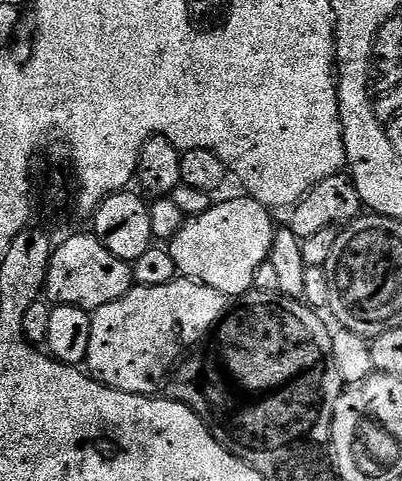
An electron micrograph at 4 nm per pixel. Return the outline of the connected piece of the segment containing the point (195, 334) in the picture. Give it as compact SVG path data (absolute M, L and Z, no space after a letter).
M186 276L160 286L132 285L125 297L91 314L86 369L92 378L115 390L154 395L158 391L155 389L172 377L175 361L182 356L183 350L197 345L207 333L208 337L228 310L227 295Z

